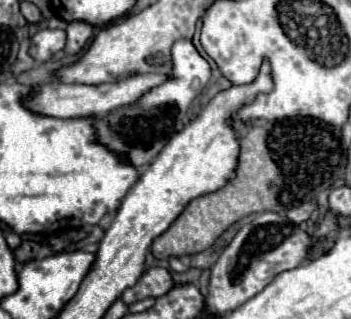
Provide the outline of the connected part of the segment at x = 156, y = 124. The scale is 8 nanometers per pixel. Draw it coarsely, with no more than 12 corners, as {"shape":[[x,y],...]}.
{"shape":[[192,40],[172,46],[170,80],[96,118],[98,140],[150,164],[188,122],[210,80]]}

